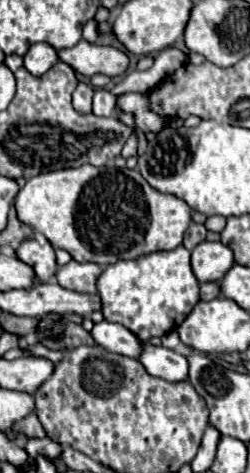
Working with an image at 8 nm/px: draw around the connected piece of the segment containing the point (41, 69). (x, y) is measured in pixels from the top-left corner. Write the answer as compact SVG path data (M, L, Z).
M43 42L33 44L23 58L25 58L25 68L27 68L33 76L45 74L53 64L59 62L55 48L51 48L49 44L43 44Z

